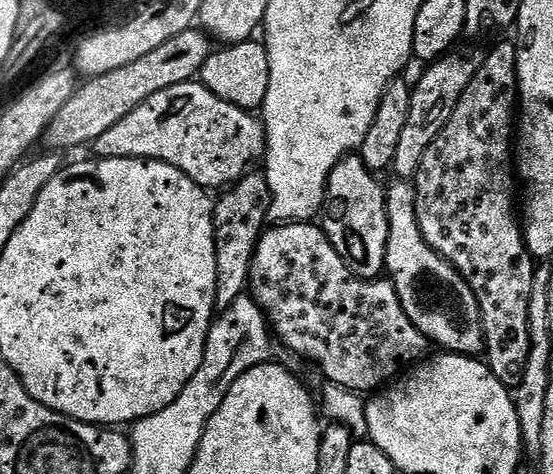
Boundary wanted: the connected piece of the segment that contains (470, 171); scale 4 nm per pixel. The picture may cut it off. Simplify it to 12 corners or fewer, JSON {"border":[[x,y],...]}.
{"border":[[517,45],[480,60],[415,180],[510,389],[533,254],[513,208]]}

